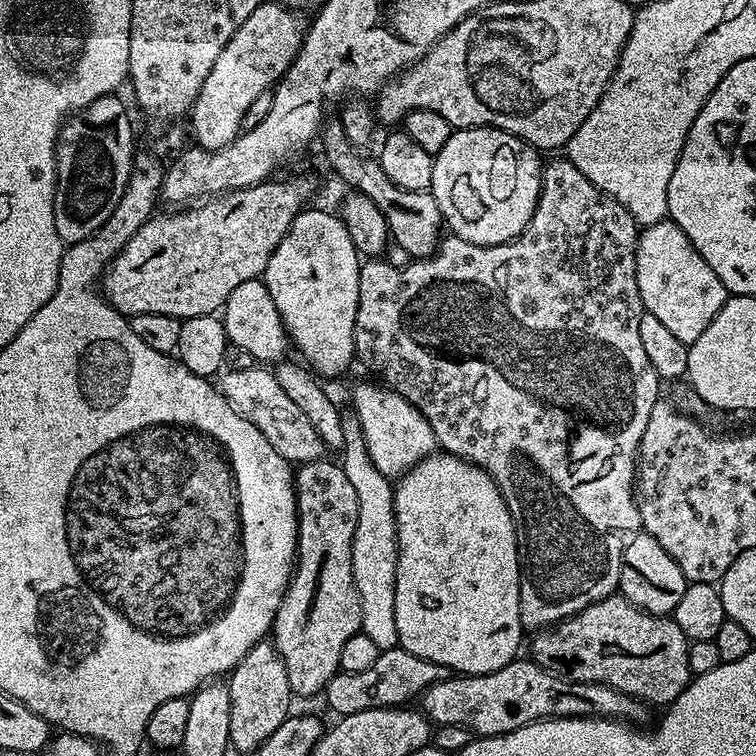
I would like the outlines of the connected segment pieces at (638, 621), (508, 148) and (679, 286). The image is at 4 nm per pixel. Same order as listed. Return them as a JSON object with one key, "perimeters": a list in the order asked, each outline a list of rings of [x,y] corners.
{"perimeters":[[[[619,594],[602,598],[586,606],[586,610],[560,621],[553,627],[539,629],[533,636],[536,637],[532,640],[531,659],[547,672],[555,672],[558,676],[577,680],[579,684],[605,684],[614,691],[633,696],[635,700],[648,706],[672,704],[674,698],[678,698],[678,694],[686,690],[689,680],[693,677],[688,661],[690,642],[676,625],[675,619],[672,616],[655,616],[643,612]]],[[[458,128],[453,131],[452,136],[446,142],[446,146],[442,146],[442,150],[435,153],[432,162],[432,187],[430,189],[432,196],[436,199],[438,210],[443,216],[443,223],[448,224],[455,235],[460,236],[466,242],[477,244],[478,246],[494,246],[502,242],[510,242],[514,238],[518,238],[518,234],[522,234],[522,230],[526,230],[526,226],[530,222],[530,218],[536,209],[536,203],[540,197],[540,174],[542,171],[541,153],[533,148],[531,144],[525,144],[523,140],[519,140],[516,136],[511,136],[508,132],[503,132],[497,128]]],[[[671,218],[649,224],[637,235],[636,277],[644,311],[654,314],[678,337],[678,342],[687,345],[694,343],[698,334],[714,322],[714,314],[722,310],[730,295],[718,282],[718,274],[706,266],[706,258],[694,250],[690,238],[682,234]]]]}

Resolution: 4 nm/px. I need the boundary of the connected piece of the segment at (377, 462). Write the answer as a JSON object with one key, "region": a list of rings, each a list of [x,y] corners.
{"region":[[[376,384],[358,385],[352,396],[352,408],[360,419],[360,434],[374,466],[378,466],[383,476],[399,478],[409,472],[419,460],[425,460],[437,451],[436,435],[434,430],[430,430],[430,422],[426,422],[424,415],[410,401],[391,388]]]}

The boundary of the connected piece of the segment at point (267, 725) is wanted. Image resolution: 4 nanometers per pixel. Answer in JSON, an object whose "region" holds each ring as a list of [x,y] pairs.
{"region":[[[267,639],[259,640],[232,669],[226,683],[230,690],[229,745],[235,751],[237,748],[240,752],[254,754],[293,711],[294,693],[275,643]]]}

